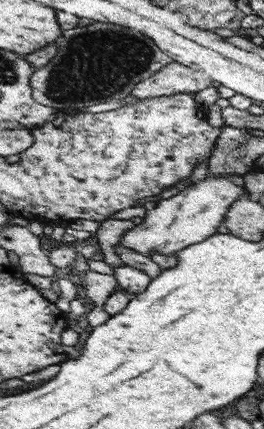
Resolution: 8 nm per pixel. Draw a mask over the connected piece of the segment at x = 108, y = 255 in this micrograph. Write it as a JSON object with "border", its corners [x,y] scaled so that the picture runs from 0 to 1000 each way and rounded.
{"border":[[[417,506],[375,517],[356,536],[371,571],[398,597],[394,608],[420,622],[466,622],[477,615],[439,590],[436,573],[462,559],[462,550],[515,527],[496,513],[443,513]]]}

